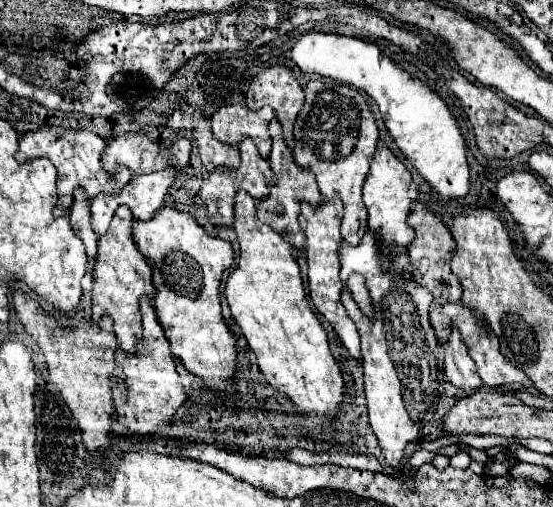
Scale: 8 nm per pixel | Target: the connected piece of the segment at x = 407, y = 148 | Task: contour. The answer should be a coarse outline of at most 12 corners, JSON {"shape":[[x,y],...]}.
{"shape":[[311,31],[291,59],[369,93],[397,147],[447,199],[467,147],[429,85],[357,37]]}

